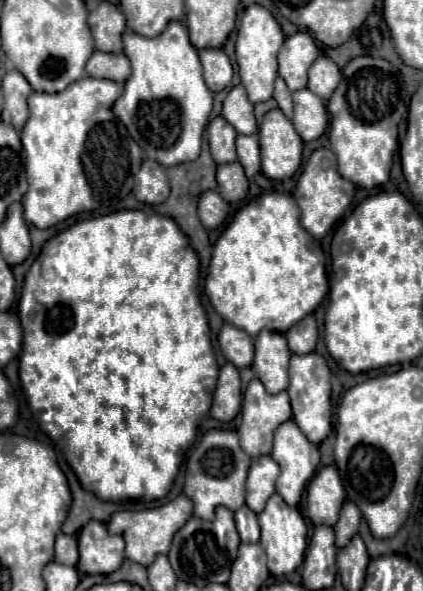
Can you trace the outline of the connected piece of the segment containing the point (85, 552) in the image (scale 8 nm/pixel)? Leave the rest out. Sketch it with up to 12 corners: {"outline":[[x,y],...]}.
{"outline":[[103,522],[79,534],[83,574],[111,574],[125,558],[125,542]]}

